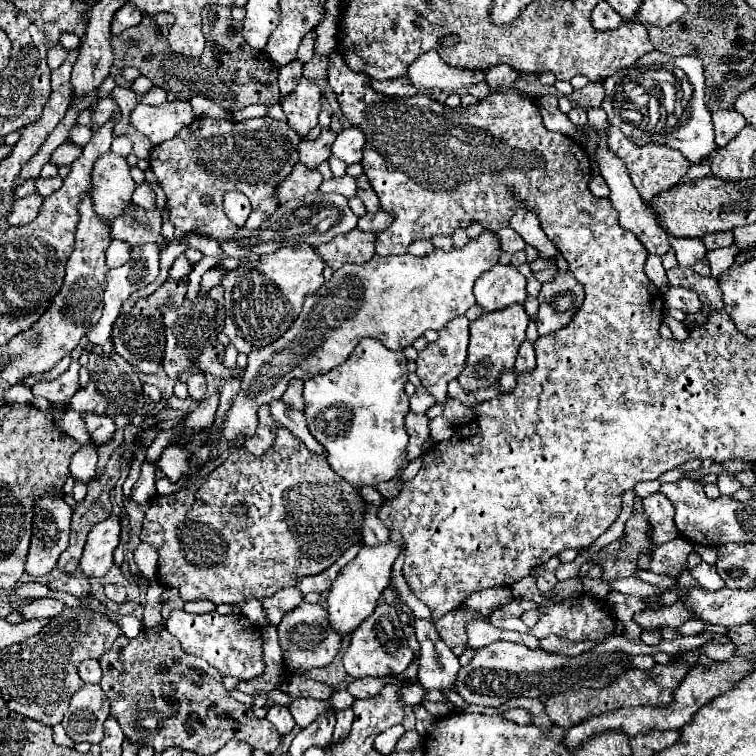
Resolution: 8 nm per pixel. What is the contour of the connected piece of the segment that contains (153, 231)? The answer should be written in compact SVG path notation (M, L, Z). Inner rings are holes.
M130 202L124 208L124 214L114 218L112 222L112 238L126 242L130 248L138 248L144 244L160 246L160 250L166 248L166 240L160 232L162 228L162 214L160 208L144 210Z

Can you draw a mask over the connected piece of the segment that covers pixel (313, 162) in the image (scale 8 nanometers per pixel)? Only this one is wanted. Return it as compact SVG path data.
M322 128L322 134L316 140L302 140L298 146L300 162L308 168L320 166L324 160L330 158L330 146L336 140L336 132L330 128Z

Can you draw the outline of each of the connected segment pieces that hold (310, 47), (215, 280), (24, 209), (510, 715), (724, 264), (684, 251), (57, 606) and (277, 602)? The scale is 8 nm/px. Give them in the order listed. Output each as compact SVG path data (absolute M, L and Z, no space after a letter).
M313 30L309 32L302 40L297 52L297 56L300 58L300 62L302 62L302 64L306 64L306 62L312 58L312 54L314 54L315 38L316 34Z
M218 264L216 268L212 268L212 270L208 270L204 276L202 276L202 282L200 282L200 288L202 290L210 290L212 286L220 286L220 282L222 282L222 276L224 276L224 272L228 272L222 264Z
M36 192L26 196L26 198L16 198L14 204L12 204L12 210L6 218L8 226L24 226L28 222L32 222L40 210L40 204L42 204L42 196L38 196Z
M514 708L507 710L502 714L507 720L512 720L519 725L528 725L532 723L530 713L523 708Z
M736 244L728 246L728 248L720 248L720 250L714 250L714 252L708 252L706 258L710 262L710 268L712 268L712 276L718 278L722 272L726 272L732 262L734 262L734 256L740 252L740 248Z
M668 236L668 242L676 254L678 266L682 268L690 268L696 260L702 260L706 254L706 248L702 244L700 238L676 238L676 236Z
M38 598L32 604L24 606L20 612L24 614L24 620L32 618L52 618L58 616L64 610L64 602L54 600L54 598Z
M284 588L284 590L278 590L274 596L270 598L264 598L262 600L262 606L266 608L268 612L268 620L270 624L280 624L280 620L292 610L296 608L298 604L304 602L304 594L296 588Z

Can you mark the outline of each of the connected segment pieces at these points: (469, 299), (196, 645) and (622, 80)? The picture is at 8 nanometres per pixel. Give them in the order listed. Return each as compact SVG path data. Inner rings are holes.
M484 230L478 240L470 240L468 246L460 250L434 250L434 254L426 258L410 254L374 256L364 266L346 264L336 270L330 282L306 298L300 316L282 338L248 354L250 362L242 374L242 390L232 400L222 430L212 438L208 428L198 432L204 436L202 446L212 442L208 462L214 462L224 450L236 446L238 436L252 436L258 424L258 408L280 400L290 380L308 380L340 366L364 336L378 336L386 348L404 350L412 346L416 338L424 336L426 330L440 330L452 318L462 316L476 304L472 294L476 278L498 264L500 252L496 234Z
M174 610L166 620L166 628L180 640L184 652L200 656L222 676L252 680L260 676L266 668L260 628L256 628L246 616L222 616L218 612L188 614L184 610Z
M652 50L638 58L632 66L618 70L610 78L604 80L604 90L606 98L600 104L604 112L608 114L608 122L612 126L618 126L632 142L638 146L658 142L666 144L674 150L680 150L692 164L700 164L704 158L710 156L710 152L716 150L714 142L714 128L712 128L712 118L710 112L704 104L704 68L702 68L702 58L698 56L668 56L658 50Z

